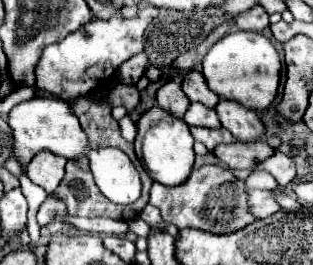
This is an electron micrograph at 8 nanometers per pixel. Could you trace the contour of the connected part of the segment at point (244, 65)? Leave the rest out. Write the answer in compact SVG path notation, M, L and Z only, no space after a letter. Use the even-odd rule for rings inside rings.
M230 31L210 47L202 59L202 73L208 87L222 99L236 101L254 111L264 111L278 93L280 57L264 35L254 31Z

